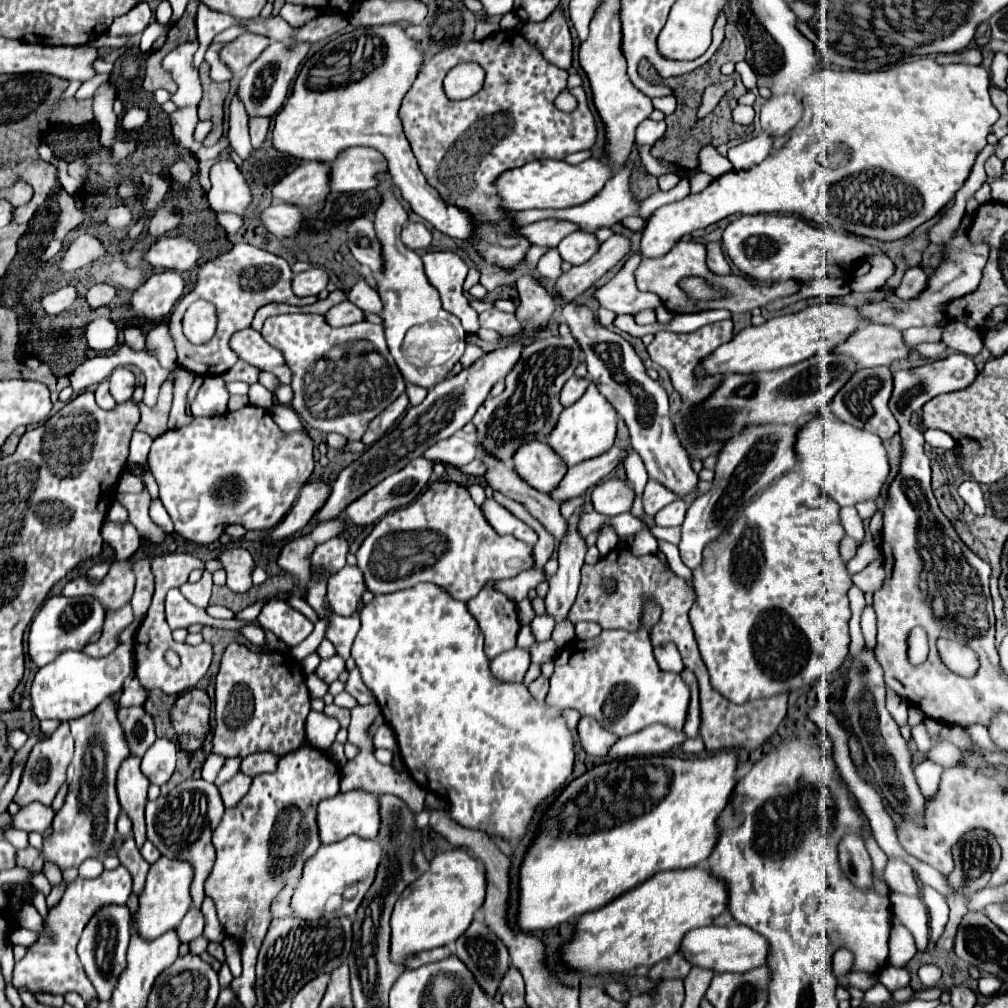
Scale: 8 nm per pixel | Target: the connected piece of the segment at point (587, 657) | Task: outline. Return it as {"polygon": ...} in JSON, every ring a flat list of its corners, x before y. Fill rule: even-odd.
{"polygon":[[649,600,644,606,643,624,637,632,625,632,625,630,603,630,597,638,593,640,585,640,585,642,569,642,561,654,555,660,555,674,551,676,551,686,549,686,549,694,547,694,547,706,559,706,559,708,573,708,577,710,581,716,591,716,597,722,601,722,601,726,605,726,605,730,611,730,617,736,629,736,635,734,639,730,643,730,645,726,651,724,665,724,671,726,673,730,683,730,685,724,685,714,687,714,687,706,689,706,689,688,685,686,685,682,681,680,679,674,673,672,663,672,659,670,655,658,653,658,653,646,649,640,649,628,658,622,661,615,661,608,654,601],[627,692,633,694,633,702,627,710]]}

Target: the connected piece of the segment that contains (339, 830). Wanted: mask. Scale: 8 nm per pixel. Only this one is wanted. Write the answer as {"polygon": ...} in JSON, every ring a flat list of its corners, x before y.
{"polygon":[[349,790,345,794,337,794,333,798,321,800,319,802,317,824,319,824,319,834,321,834,321,842,323,844,339,842,339,840,347,838,349,834,357,834,361,838,373,840,373,838,377,838,379,824,381,824,379,800,377,800,375,794,365,792,365,790]]}

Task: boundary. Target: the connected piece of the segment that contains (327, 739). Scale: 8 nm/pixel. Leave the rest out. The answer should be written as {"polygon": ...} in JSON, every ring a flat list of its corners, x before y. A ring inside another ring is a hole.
{"polygon":[[311,712,307,716,305,732,307,732,307,742,313,748,319,748,325,752,335,742,335,734,339,732,339,722,335,718,321,714,321,712]]}

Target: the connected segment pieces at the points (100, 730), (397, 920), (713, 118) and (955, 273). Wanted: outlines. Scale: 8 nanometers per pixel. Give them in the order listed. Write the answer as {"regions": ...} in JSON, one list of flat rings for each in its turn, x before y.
{"regions":[[[107,698,93,712,71,720,69,724,75,738,75,776,69,784,69,794,63,808,53,818,53,834,43,842,43,852,37,852,31,846,17,852,17,864,37,872,41,872,45,860,59,864,63,870,69,866,81,866,81,862,87,858,101,858,117,834,115,822,121,806,115,792,115,774,119,764,129,756,129,746,117,720,117,704,113,698]],[[457,848,437,854,429,870,409,884,399,896,391,916,391,954,395,962,405,962,409,954,433,950,453,944,473,922,475,912,483,906,487,892,487,878,483,864]],[[727,24,727,26,725,26,725,40,723,40,721,48,717,50,717,54,713,54,713,58,711,58,705,66,701,66,701,68,697,68,695,72,689,72,689,74,685,74,685,76,671,78,671,80,663,82,663,84,673,86,673,92,675,92,675,98,677,98,677,110,675,110,671,116,665,118,665,122,667,122,667,132,665,132,665,134,661,136,661,140,657,140,657,142,653,144,653,148,651,148,651,154,653,154,655,158,675,162,675,164,681,166,683,170,687,170,687,168,693,170,693,168,699,166,699,164,697,164,697,154,699,154,699,150,701,150,703,146,721,146,721,144,731,142,731,140,741,140,741,138,745,138,745,136,749,136,749,134,753,132,753,124,739,126,739,124,735,124,735,122,731,120,731,112,733,112,733,108,737,106,737,100,739,100,737,96,741,96,741,94,737,94,737,84,735,84,735,88,731,88,731,90,721,98,721,102,717,104,717,108,715,108,709,116,705,116,703,120,697,118,697,108,699,108,699,104,701,104,701,96,703,96,705,86,719,82,719,76,721,76,721,70,719,70,719,68,721,68,725,62,739,62,739,60,743,60,743,58,745,58,745,40,743,40,743,36,741,36,741,32,737,30,735,24]],[[967,216,967,218,961,220,961,224,953,232,951,240,945,244,943,262,929,276,925,290,917,298,901,300,897,296,887,296,879,302,865,304,861,308,861,314,869,322,891,324,891,326,897,326,899,330,905,330,905,328,911,328,911,326,945,326,947,324,947,316,943,312,945,304,977,290,981,276,983,276,983,266,987,264,987,258,989,258,989,246,985,242,971,242,969,240,969,228,971,228,971,218]]]}

